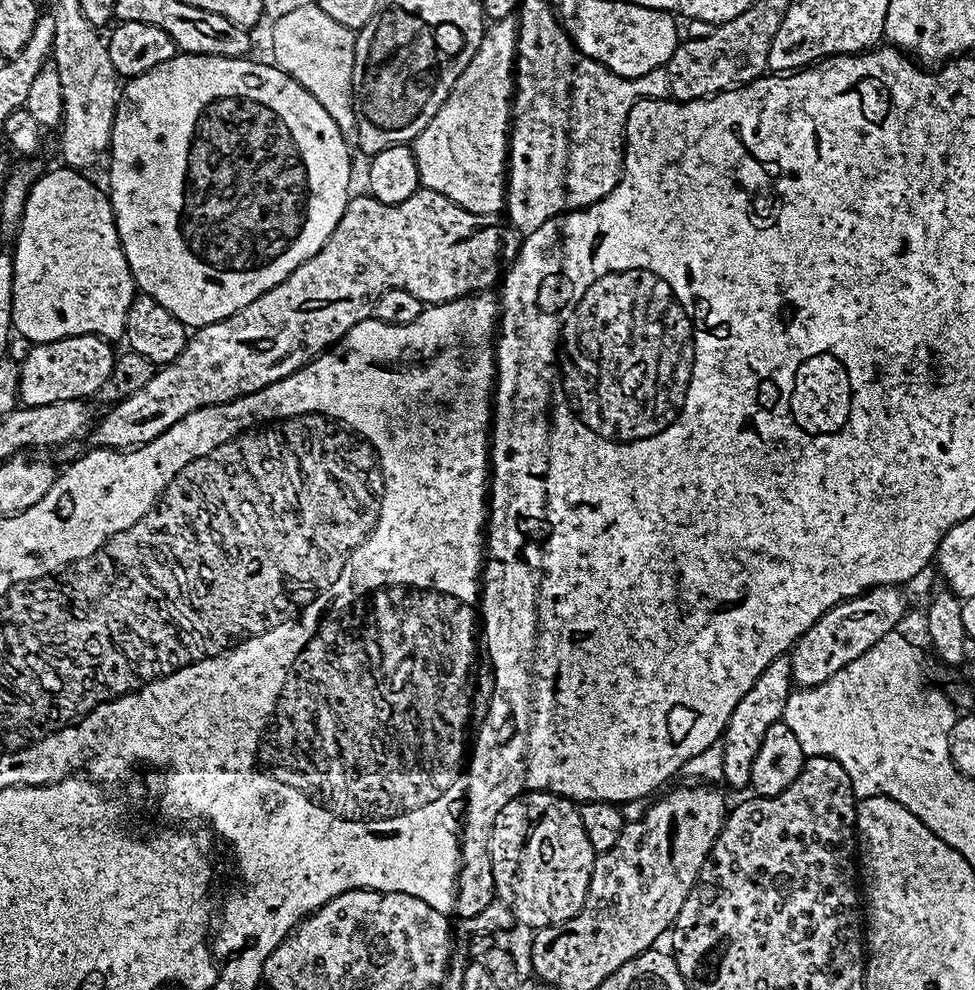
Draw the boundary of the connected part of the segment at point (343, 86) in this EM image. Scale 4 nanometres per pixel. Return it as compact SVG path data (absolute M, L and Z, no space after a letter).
M314 2L300 4L296 12L278 17L272 28L271 59L276 67L310 90L310 94L314 94L314 98L326 106L326 114L330 114L330 118L334 118L334 122L341 126L353 119L352 67L355 49L353 29L334 22L334 18L330 18L330 14L326 14Z

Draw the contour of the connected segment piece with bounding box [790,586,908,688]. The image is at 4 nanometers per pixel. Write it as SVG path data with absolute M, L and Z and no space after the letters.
M896 586L870 588L861 596L843 600L841 604L835 604L793 645L790 652L793 683L800 688L812 688L814 685L821 685L834 674L838 674L838 670L842 670L850 662L854 662L854 658L866 654L866 650L870 650L870 646L874 646L880 638L885 638L886 634L897 631L898 624L896 623L903 618L904 611L908 608L908 604L900 592L903 591Z

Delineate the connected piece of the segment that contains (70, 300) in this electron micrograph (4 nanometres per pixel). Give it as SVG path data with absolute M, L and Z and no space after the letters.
M59 166L53 172L37 175L36 181L32 183L30 194L26 198L24 213L20 219L20 226L15 233L16 252L11 253L12 257L12 328L20 331L26 339L32 340L33 345L45 344L51 340L61 340L67 336L81 336L87 332L91 336L101 336L103 340L116 342L124 336L124 327L128 311L132 305L133 296L137 295L138 289L135 280L132 278L132 271L124 257L124 251L120 245L120 235L116 229L116 216L112 213L112 201L109 193L100 188L95 188L87 180L83 171L76 171L67 166Z

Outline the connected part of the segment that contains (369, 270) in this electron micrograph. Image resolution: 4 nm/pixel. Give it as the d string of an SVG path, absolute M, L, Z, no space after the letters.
M423 186L417 188L414 194L410 194L410 198L406 198L406 202L398 202L397 204L378 202L371 194L363 195L353 195L349 199L346 210L338 222L338 226L334 226L330 238L322 246L322 250L318 250L318 254L314 254L306 262L302 262L302 266L298 266L281 284L274 286L268 292L263 292L257 300L250 302L250 306L238 310L224 320L217 320L215 324L208 324L202 329L204 349L194 349L195 347L193 347L191 352L193 351L192 368L194 371L201 372L204 375L204 385L194 385L192 388L194 395L204 395L206 398L205 401L208 402L227 402L237 400L240 396L249 396L252 392L262 390L266 386L270 386L274 382L278 382L282 378L294 374L299 368L303 368L305 364L316 359L320 353L328 351L332 345L340 341L358 322L362 322L372 316L374 302L378 302L378 298L382 294L386 294L386 290L394 290L395 288L398 290L410 290L410 294L414 294L414 298L418 298L425 306L445 304L451 300L460 300L464 296L479 294L491 289L501 279L502 269L505 267L506 262L511 262L516 258L518 251L517 229L505 223L499 215L480 216L477 212L467 212L465 208L459 208L457 204L450 202L450 198L446 198L446 194L438 194L438 190L430 190Z

